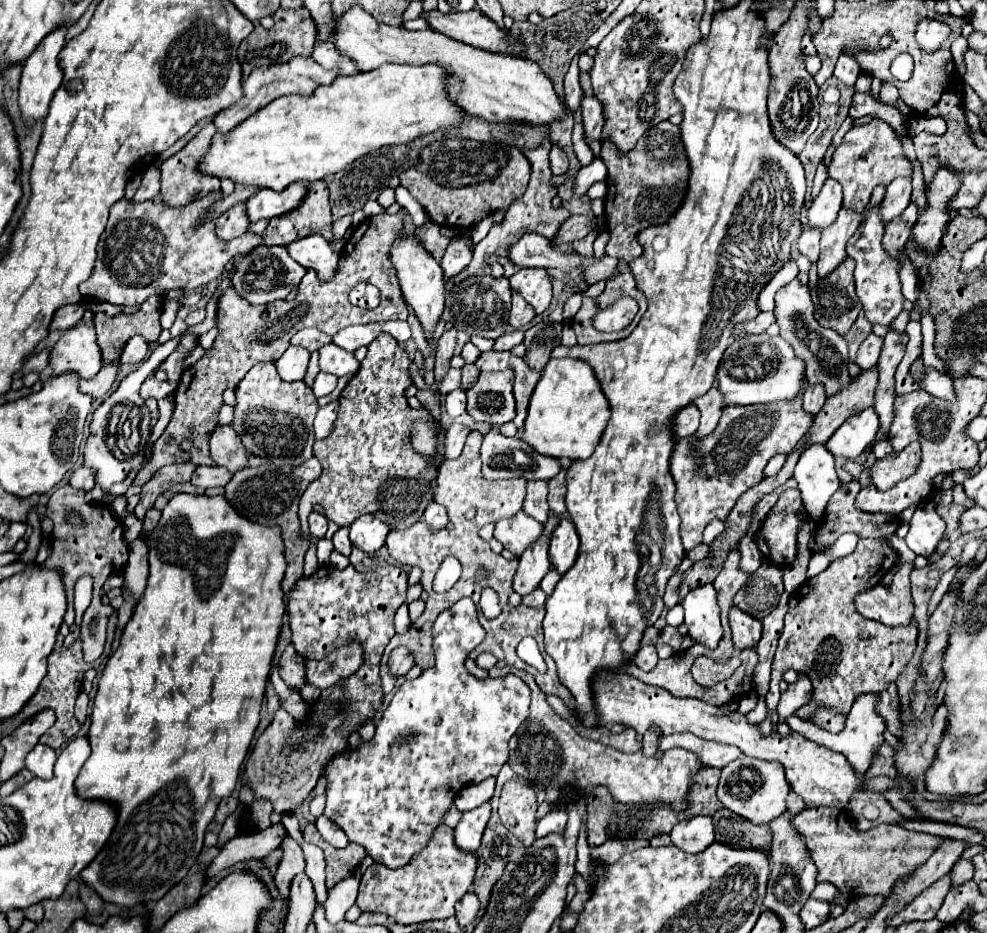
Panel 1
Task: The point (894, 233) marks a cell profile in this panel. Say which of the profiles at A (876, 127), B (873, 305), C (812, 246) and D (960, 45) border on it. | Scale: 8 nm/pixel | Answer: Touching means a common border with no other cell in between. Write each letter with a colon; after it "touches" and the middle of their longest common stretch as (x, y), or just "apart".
A: apart
B: touches (884, 247)
C: apart
D: apart

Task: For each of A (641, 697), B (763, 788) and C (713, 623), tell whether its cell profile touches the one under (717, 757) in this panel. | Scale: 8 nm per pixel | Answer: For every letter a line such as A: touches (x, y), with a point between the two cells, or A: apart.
A: touches (706, 739)
B: touches (730, 761)
C: apart

